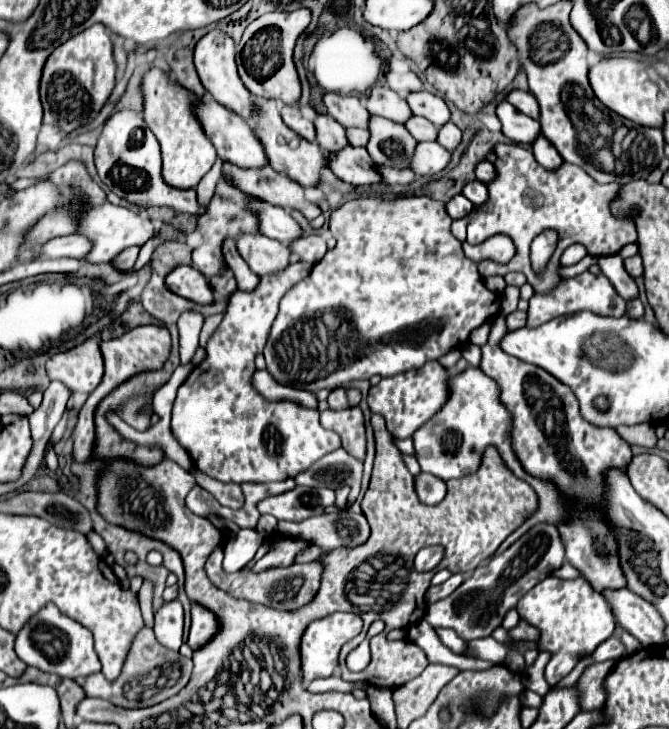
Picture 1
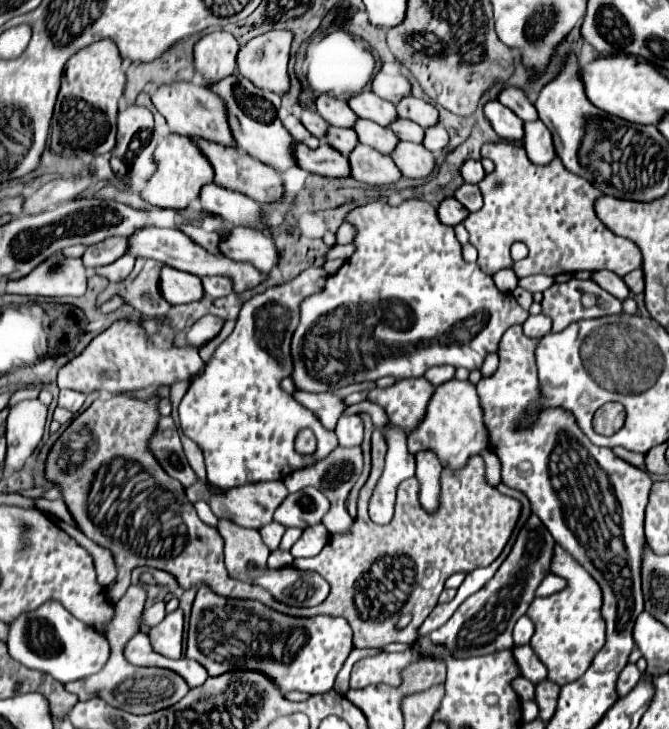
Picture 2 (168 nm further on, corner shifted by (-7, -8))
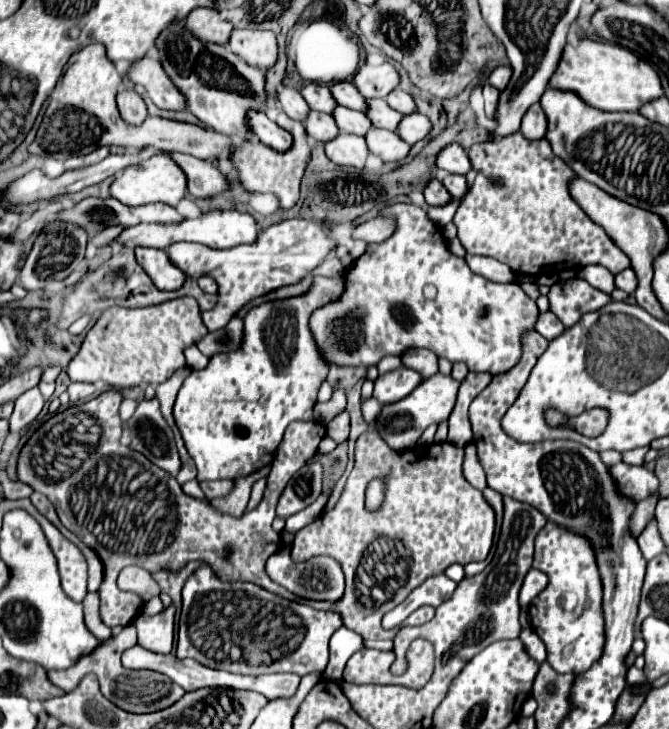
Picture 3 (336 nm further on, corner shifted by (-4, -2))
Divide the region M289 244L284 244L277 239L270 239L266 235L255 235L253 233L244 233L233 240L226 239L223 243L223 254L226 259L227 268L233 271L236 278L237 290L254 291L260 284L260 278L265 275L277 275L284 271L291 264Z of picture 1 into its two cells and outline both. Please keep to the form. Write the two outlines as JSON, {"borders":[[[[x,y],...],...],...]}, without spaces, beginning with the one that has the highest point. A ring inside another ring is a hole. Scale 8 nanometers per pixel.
{"borders":[[[[244,233],[236,238],[235,247],[251,271],[260,278],[277,275],[291,264],[289,244],[266,235]]],[[[228,238],[224,241],[223,254],[227,268],[233,271],[233,275],[236,278],[237,290],[254,291],[255,287],[260,284],[260,276],[255,275],[246,264],[246,261],[242,259],[238,249],[235,247],[235,240]]]]}

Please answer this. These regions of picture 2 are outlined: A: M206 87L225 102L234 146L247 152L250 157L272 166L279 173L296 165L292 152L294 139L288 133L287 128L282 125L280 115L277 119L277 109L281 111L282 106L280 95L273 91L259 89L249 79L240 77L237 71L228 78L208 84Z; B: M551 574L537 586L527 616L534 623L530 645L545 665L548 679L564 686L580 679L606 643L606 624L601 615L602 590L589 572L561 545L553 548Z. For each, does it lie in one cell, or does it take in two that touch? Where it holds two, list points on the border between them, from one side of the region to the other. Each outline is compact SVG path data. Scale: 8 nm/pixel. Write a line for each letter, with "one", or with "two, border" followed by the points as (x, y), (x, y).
A: one
B: two, border (551, 574), (557, 574), (566, 584), (562, 589), (552, 594), (535, 598)

